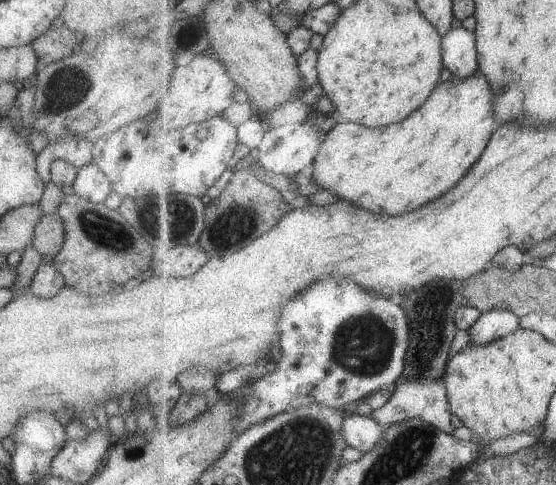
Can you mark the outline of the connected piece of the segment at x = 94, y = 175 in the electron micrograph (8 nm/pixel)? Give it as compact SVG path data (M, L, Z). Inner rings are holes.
M93 162L76 169L72 187L75 195L92 203L103 203L112 192L109 180Z

